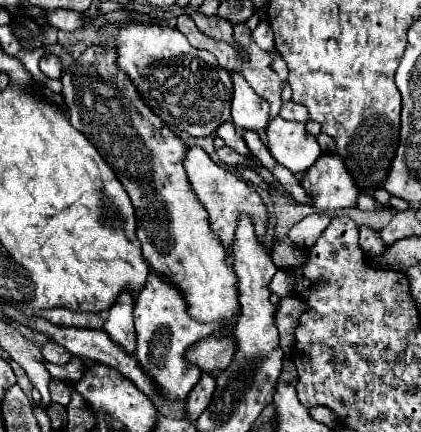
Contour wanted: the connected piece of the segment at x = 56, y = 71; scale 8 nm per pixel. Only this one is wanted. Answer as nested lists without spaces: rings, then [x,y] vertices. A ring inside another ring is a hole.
[[[44,52],[44,56],[40,58],[39,67],[48,78],[60,78],[62,76],[62,62],[56,54]]]

